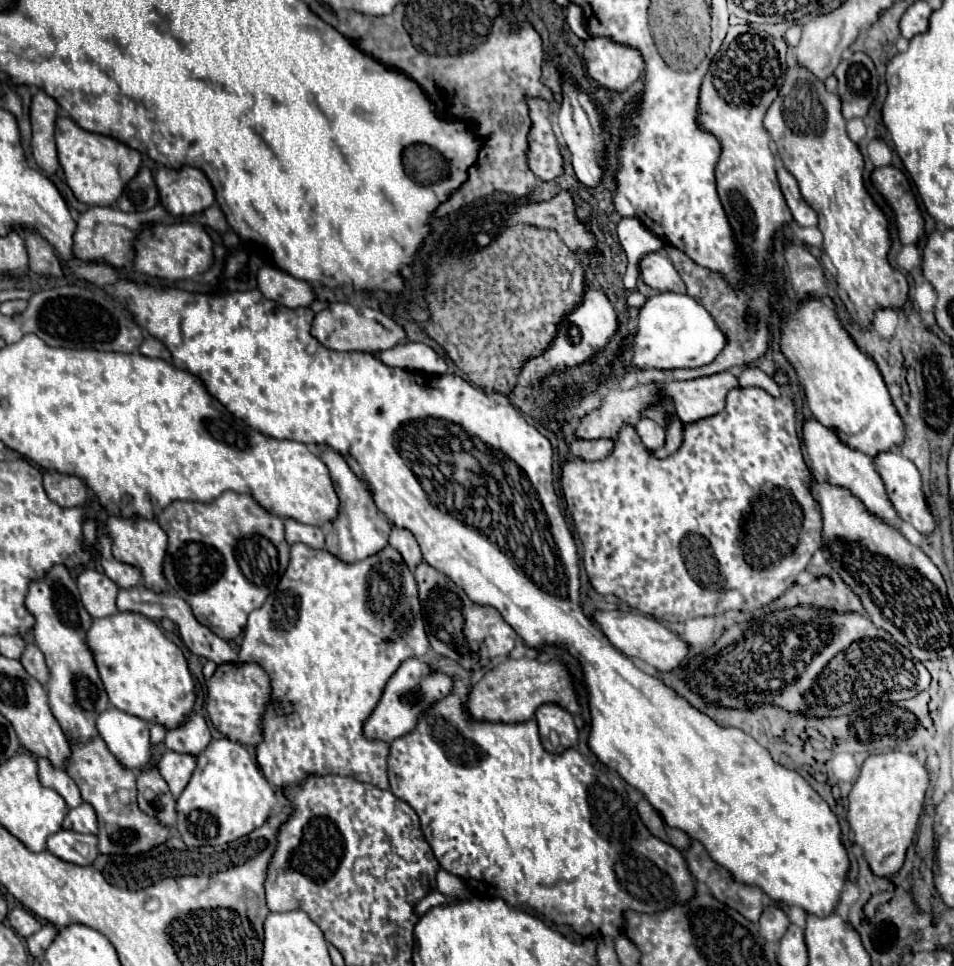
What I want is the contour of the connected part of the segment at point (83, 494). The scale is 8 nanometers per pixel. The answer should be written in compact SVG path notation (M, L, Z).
M45 473L43 487L51 501L61 507L81 507L89 497L87 485L79 477L61 475L61 473Z

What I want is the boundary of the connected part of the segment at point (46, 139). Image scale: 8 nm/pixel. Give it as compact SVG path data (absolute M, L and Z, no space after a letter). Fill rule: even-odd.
M45 91L35 93L31 103L31 127L33 127L33 159L45 175L53 175L59 169L59 157L55 147L55 121L57 121L57 101L53 101Z

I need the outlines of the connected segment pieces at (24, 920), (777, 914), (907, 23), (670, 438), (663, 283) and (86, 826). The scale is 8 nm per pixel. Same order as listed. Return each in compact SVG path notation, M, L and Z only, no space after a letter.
M15 907L13 911L9 911L7 919L9 919L9 925L11 925L21 937L29 937L29 935L33 935L35 931L41 929L39 919L37 919L31 911L27 911L27 909L23 909L23 907Z
M769 905L769 907L763 909L761 919L759 919L759 933L767 941L777 943L783 937L783 933L785 933L787 927L789 927L789 919L787 919L787 915L783 913L781 907Z
M915 1L915 3L905 11L905 15L901 17L901 23L899 23L901 35L907 37L907 39L911 39L913 35L927 31L929 15L931 15L931 7L927 5L927 1Z
M669 415L667 427L665 427L665 445L661 449L653 451L653 455L661 457L661 459L673 455L681 445L681 431L683 431L683 423L677 419L677 415Z
M649 253L639 261L639 271L643 277L643 283L659 289L659 291L673 291L673 293L685 293L685 283L681 281L677 269L663 253Z
M81 803L79 807L69 809L69 813L65 815L63 827L65 827L65 829L71 829L71 831L77 831L77 833L97 835L99 829L97 829L95 809L93 809L89 803Z

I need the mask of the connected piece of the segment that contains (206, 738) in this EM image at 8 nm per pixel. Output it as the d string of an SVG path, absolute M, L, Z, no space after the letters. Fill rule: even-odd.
M193 713L181 727L167 731L165 747L173 749L175 753L189 753L197 757L205 751L209 741L211 741L211 733L205 719Z

